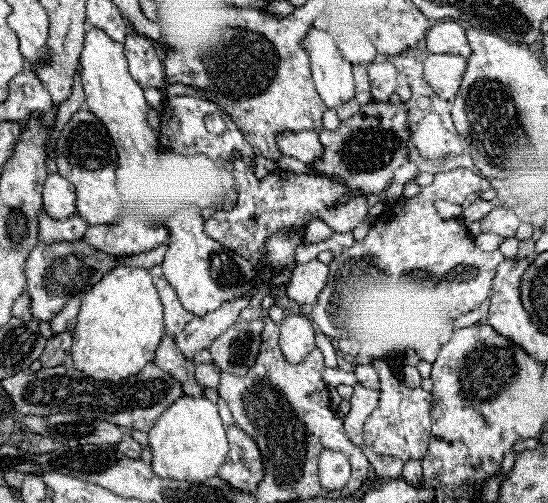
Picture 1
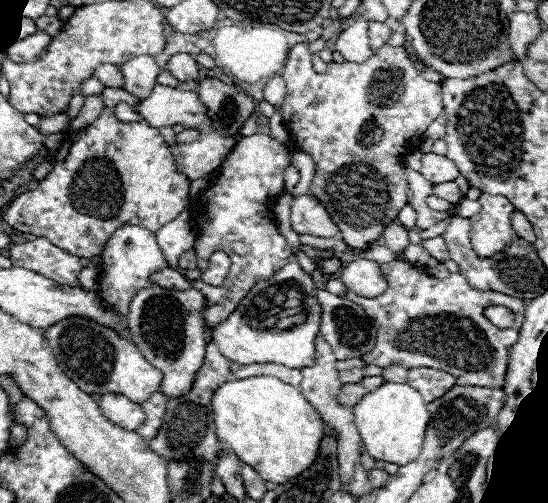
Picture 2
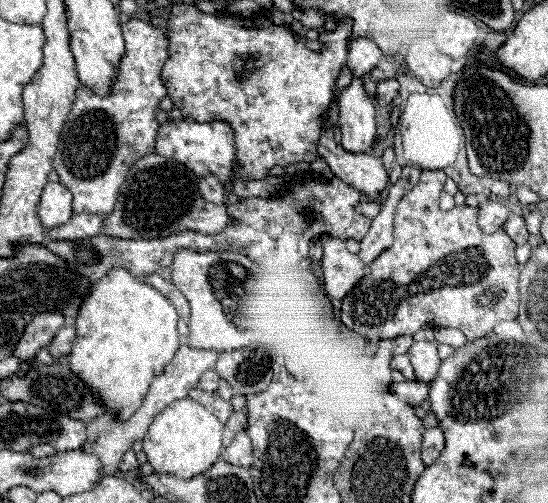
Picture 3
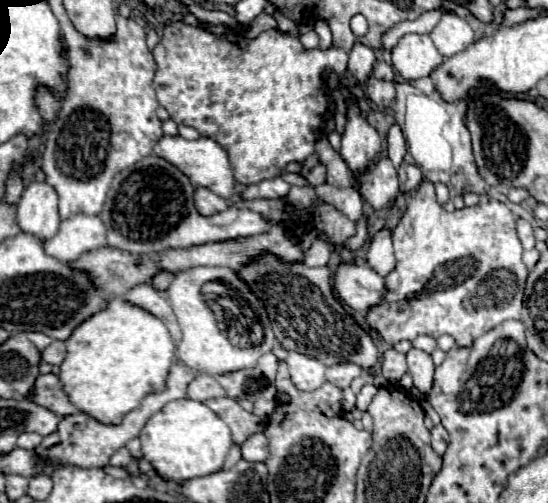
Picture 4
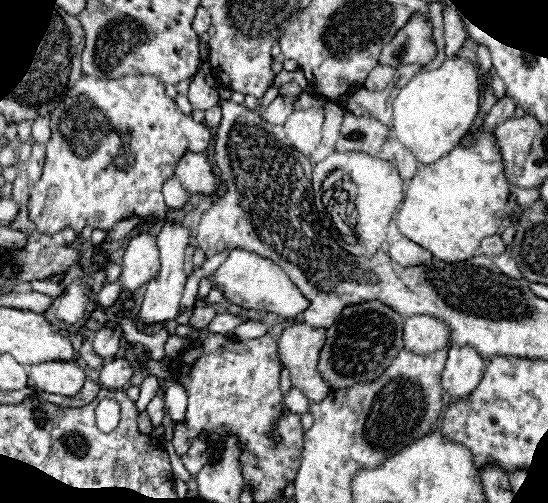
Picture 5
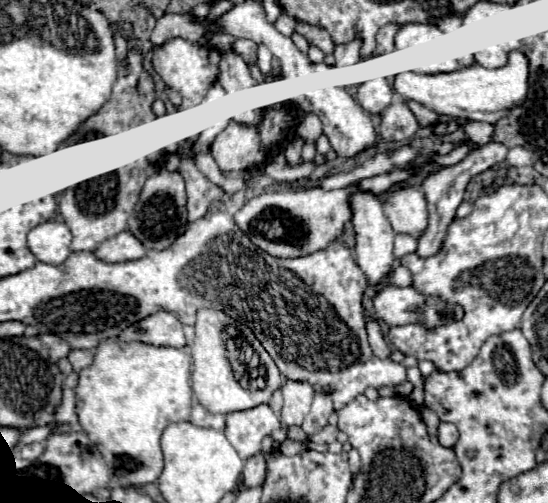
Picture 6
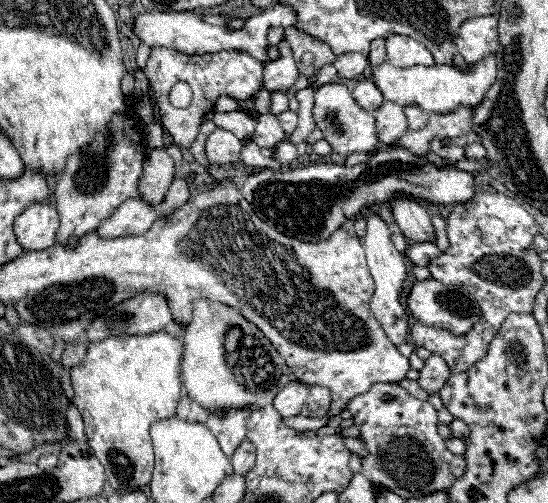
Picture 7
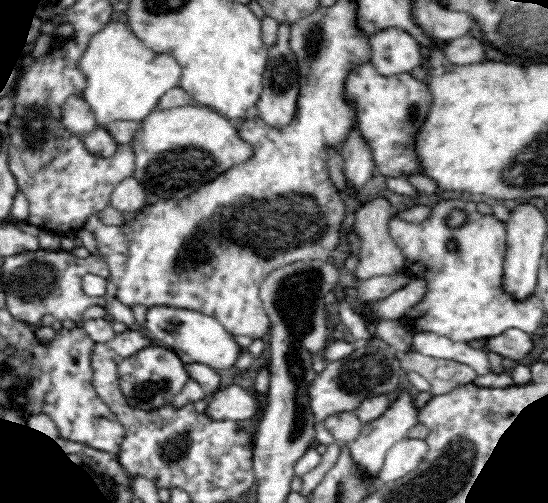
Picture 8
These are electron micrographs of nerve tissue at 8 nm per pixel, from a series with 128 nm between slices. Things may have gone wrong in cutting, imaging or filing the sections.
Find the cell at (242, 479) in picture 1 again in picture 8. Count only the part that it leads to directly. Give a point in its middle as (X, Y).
(100, 143)

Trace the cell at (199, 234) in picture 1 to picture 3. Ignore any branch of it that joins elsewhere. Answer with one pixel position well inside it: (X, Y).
(211, 330)

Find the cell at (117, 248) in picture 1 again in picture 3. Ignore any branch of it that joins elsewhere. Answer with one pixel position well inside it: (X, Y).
(160, 197)

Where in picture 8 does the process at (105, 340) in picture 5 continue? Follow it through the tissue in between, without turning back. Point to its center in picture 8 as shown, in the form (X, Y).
(344, 427)

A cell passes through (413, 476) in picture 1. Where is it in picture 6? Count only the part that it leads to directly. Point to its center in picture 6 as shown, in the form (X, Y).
(448, 434)

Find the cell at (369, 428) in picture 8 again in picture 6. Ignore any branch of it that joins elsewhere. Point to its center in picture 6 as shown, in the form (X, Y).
(478, 94)

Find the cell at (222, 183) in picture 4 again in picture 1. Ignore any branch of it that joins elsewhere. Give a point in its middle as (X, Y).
(185, 133)

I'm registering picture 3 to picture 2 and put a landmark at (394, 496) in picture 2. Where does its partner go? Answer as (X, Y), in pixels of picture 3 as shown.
(120, 478)

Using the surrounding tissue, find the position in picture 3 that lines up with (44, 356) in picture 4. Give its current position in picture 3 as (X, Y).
(56, 346)

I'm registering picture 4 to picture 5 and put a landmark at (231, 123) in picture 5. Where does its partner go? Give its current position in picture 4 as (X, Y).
(373, 355)

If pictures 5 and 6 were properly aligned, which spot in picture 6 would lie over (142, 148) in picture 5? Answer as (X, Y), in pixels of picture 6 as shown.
(440, 296)

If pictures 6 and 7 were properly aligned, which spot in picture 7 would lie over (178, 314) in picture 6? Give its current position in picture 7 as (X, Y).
(168, 291)

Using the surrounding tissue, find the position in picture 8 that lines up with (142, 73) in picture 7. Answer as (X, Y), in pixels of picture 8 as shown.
(485, 210)

